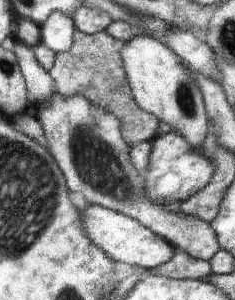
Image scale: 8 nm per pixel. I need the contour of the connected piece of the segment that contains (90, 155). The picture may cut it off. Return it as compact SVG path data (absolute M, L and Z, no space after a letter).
M57 91L53 92L43 103L37 107L37 119L45 133L45 141L49 143L49 149L55 157L55 161L61 165L63 173L67 173L68 186L73 193L81 193L91 205L103 206L117 213L135 218L147 229L166 238L178 251L185 251L187 255L195 259L209 261L219 249L219 237L209 222L204 222L198 217L188 216L183 212L172 213L163 204L154 202L146 192L146 179L138 172L131 161L131 145L123 137L122 123L117 114L106 110L103 106L88 100L83 94L64 96Z

